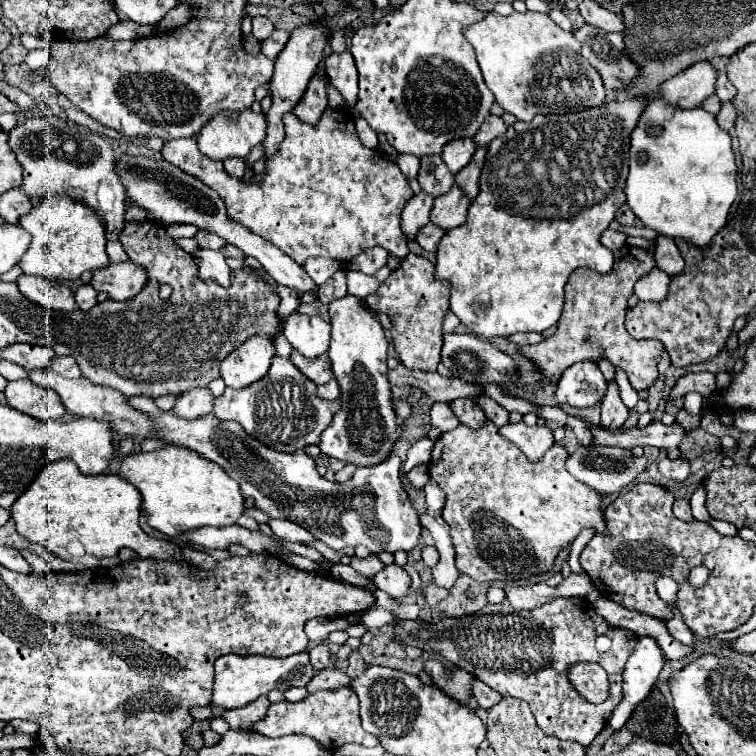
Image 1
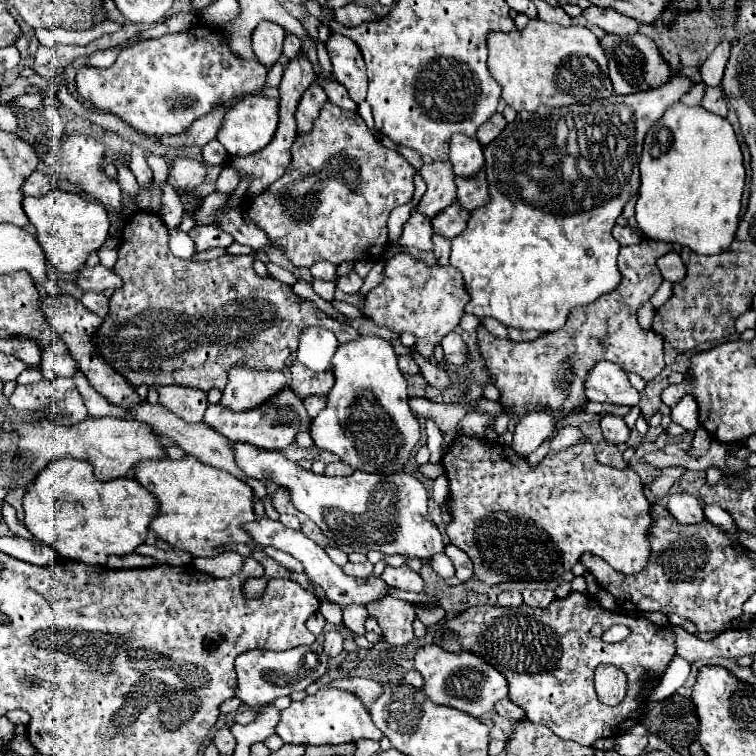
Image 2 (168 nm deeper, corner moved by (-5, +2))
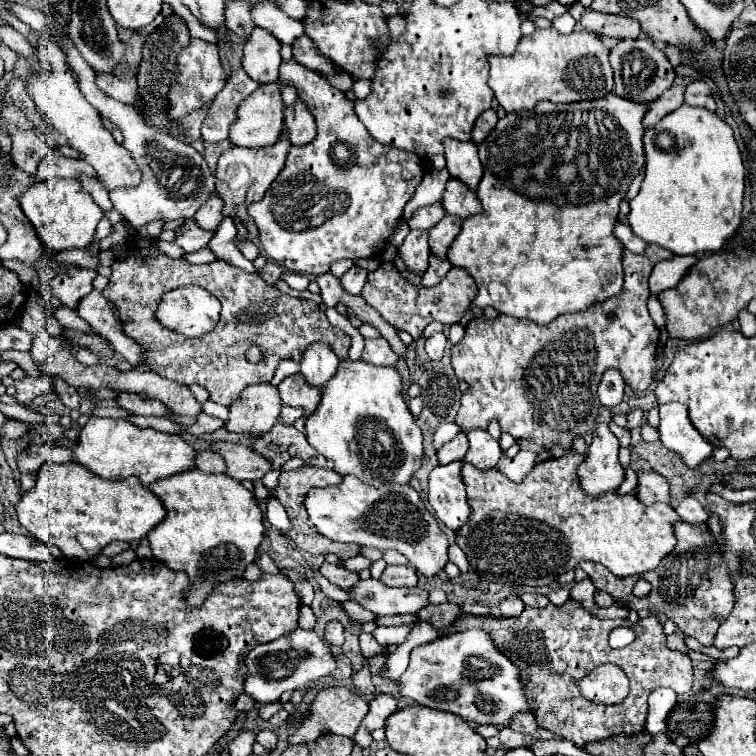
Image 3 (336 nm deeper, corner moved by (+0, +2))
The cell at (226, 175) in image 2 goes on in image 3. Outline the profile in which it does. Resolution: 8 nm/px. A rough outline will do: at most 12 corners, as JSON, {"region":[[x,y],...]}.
{"region":[[213,193],[195,215],[205,231],[215,231],[223,221],[223,201]]}

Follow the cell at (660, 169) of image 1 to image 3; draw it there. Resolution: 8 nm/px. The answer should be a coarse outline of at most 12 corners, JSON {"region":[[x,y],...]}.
{"region":[[681,105],[643,135],[629,225],[675,255],[741,225],[733,129]]}

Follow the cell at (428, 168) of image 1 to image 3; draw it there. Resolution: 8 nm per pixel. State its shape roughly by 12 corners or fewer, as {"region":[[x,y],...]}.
{"region":[[441,203],[421,207],[407,221],[409,229],[429,231],[445,215]]}

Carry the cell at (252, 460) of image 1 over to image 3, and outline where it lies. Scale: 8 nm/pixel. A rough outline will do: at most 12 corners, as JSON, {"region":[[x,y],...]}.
{"region":[[409,485],[309,489],[333,541],[397,549],[435,577],[447,535]]}

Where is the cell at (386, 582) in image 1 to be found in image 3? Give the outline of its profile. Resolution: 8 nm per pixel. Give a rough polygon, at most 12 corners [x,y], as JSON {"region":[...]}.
{"region":[[387,565],[381,583],[415,587],[417,573],[409,565]]}

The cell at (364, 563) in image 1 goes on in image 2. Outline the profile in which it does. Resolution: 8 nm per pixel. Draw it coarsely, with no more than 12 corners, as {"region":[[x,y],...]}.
{"region":[[346,563],[342,569],[352,577],[364,579],[372,575],[374,565]]}

